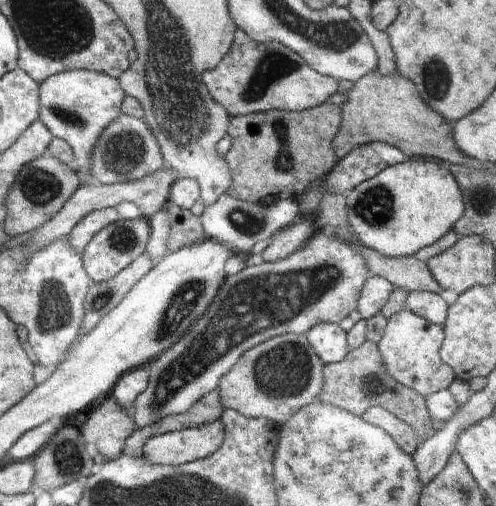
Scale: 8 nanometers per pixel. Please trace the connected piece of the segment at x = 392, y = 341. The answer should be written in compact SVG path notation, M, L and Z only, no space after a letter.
M410 309L387 319L378 350L387 371L397 382L415 390L423 397L446 390L456 380L453 370L441 361L440 349L445 339L444 330L437 324L414 314Z

